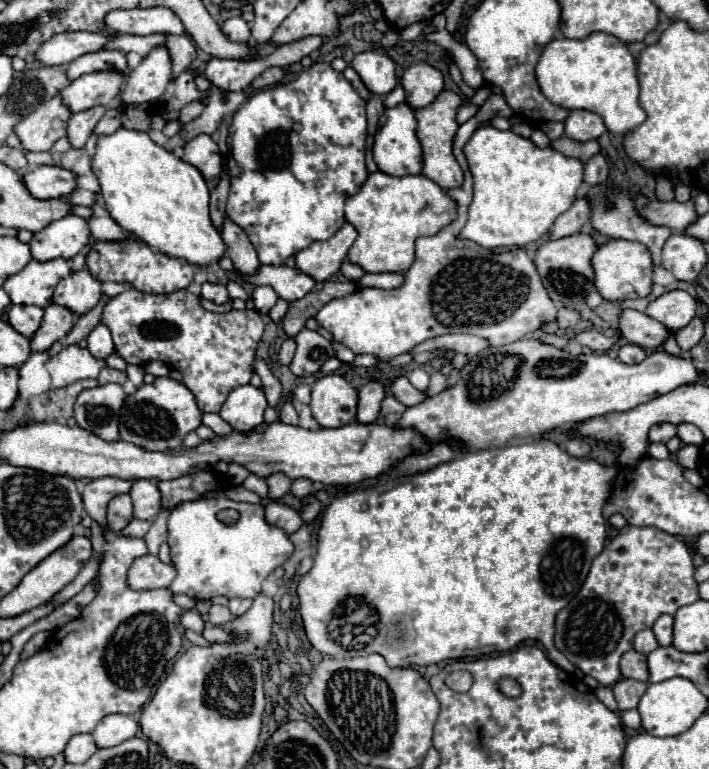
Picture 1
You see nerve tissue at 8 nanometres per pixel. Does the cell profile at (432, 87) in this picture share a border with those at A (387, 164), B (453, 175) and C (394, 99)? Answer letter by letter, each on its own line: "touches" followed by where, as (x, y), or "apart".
A: touches (409, 105)
B: touches (432, 102)
C: touches (404, 91)

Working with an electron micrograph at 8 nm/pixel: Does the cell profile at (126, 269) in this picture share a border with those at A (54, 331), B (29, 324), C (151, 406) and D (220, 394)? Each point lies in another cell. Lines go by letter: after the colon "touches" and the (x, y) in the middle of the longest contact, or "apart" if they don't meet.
A: apart
B: apart
C: apart
D: touches (158, 293)

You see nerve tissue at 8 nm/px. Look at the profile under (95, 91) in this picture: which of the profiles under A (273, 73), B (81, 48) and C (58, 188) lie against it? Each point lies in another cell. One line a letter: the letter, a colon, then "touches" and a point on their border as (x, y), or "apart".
A: apart
B: apart
C: apart

